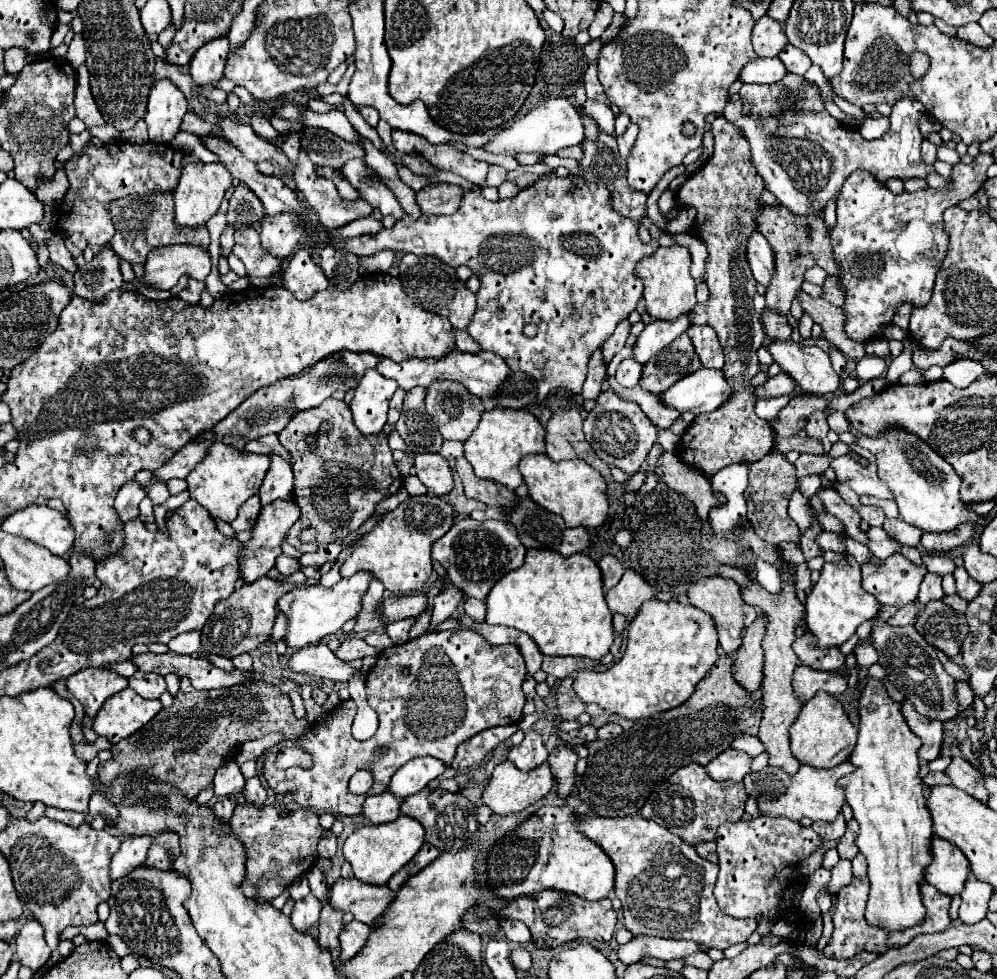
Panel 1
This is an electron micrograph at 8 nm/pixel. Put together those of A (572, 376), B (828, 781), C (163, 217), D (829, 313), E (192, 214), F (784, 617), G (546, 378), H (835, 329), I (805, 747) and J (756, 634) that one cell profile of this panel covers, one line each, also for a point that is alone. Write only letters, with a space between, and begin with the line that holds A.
A G
B
C
D H
E
F
I
J

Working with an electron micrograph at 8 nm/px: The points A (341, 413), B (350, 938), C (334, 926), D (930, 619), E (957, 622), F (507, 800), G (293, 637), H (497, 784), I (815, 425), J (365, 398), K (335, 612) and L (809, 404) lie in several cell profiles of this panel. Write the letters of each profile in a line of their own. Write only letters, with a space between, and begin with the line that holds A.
A
B
C
D E
F H
G K
I
J
L

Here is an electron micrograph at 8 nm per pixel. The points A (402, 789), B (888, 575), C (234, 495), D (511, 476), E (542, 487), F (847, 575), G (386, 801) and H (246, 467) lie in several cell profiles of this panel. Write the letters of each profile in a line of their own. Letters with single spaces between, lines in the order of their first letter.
A
B
C H
D
E
F
G

